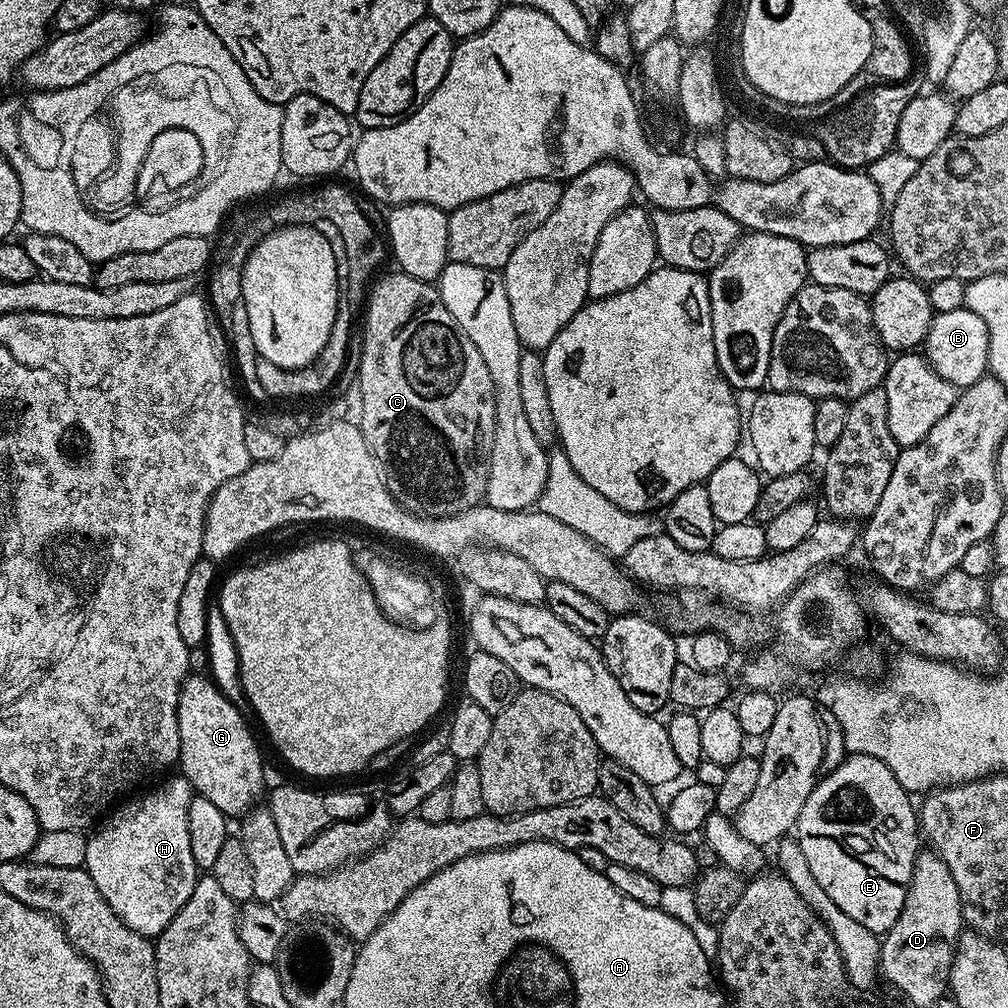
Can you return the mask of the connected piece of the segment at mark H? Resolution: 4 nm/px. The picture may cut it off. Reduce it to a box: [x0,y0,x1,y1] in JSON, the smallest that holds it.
[84,774,198,938]

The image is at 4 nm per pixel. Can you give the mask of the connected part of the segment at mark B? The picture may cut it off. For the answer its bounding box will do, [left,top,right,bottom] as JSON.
[922,307,989,390]

